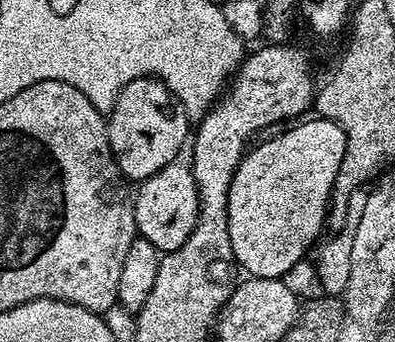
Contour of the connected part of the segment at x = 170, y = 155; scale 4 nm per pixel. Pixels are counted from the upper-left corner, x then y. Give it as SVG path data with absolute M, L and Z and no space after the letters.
M152 77L131 81L119 93L113 108L107 113L107 137L111 153L119 165L122 175L129 181L140 181L159 173L167 165L178 162L181 150L186 150L187 140L191 135L191 117L183 104L167 89L160 79Z

